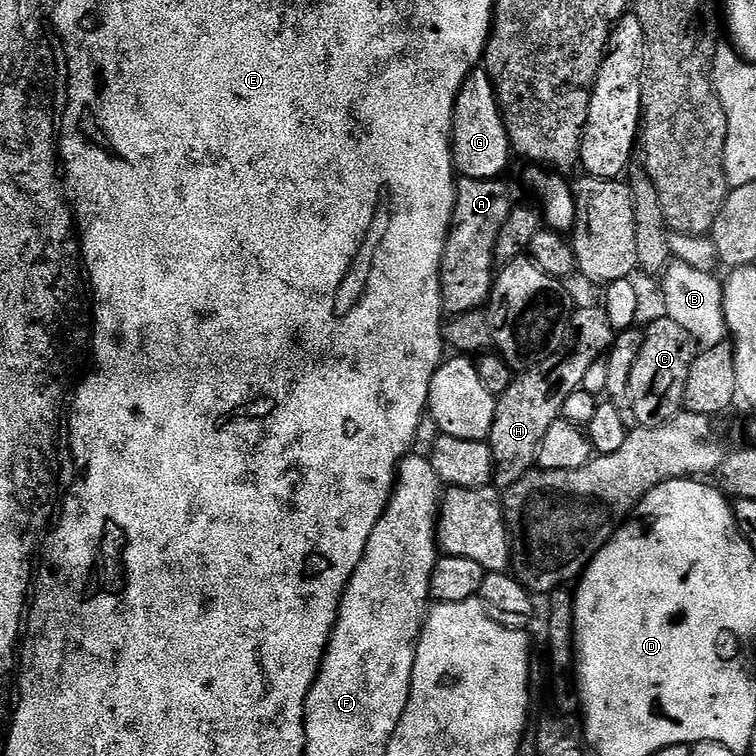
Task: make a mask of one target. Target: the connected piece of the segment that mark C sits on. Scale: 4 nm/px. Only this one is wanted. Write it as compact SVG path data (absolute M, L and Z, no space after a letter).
M667 315L647 324L643 335L644 341L630 372L626 404L639 427L653 428L670 422L670 418L684 408L686 378L690 378L690 366L696 360L698 346L690 334Z

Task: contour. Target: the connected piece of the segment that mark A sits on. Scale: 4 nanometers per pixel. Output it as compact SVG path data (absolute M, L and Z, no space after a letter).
M457 179L452 227L440 263L440 306L449 317L483 309L492 295L498 230L502 230L502 222L514 207L512 192L504 183L503 179Z

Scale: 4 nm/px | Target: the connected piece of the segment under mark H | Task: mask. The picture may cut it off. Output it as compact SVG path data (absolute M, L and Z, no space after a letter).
M603 307L580 308L577 312L575 309L568 318L567 340L559 350L532 368L523 369L512 379L510 390L496 401L494 422L486 441L492 447L495 487L503 490L514 486L514 482L537 467L538 450L542 438L546 438L546 430L561 419L560 411L566 406L566 398L583 389L586 370L590 370L590 366L594 366L613 344L614 329Z

